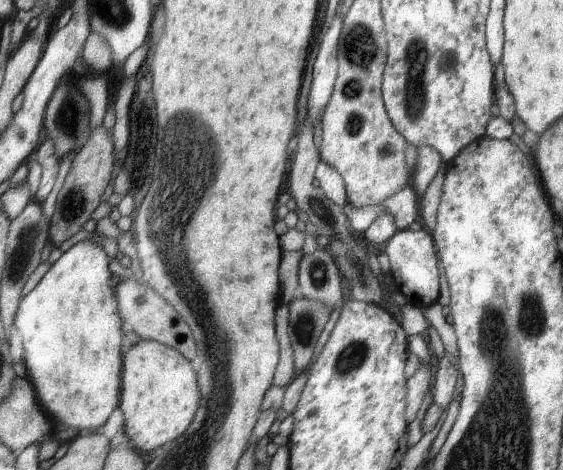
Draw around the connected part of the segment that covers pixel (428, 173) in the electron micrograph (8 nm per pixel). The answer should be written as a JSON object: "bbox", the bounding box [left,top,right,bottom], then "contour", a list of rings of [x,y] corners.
{"bbox":[411,145,443,202],"contour":[[[424,145],[423,147],[419,147],[418,152],[419,157],[414,169],[411,188],[413,188],[417,200],[420,202],[422,197],[425,195],[429,184],[437,175],[437,170],[439,170],[439,166],[443,161],[442,155],[431,146]]]}

